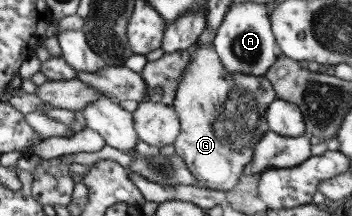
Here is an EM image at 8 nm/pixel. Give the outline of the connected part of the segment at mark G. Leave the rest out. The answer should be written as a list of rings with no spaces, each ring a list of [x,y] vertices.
[[[191,45],[189,47],[189,63],[181,71],[179,85],[170,103],[179,122],[179,133],[173,146],[175,154],[183,163],[198,185],[211,190],[226,192],[238,182],[238,177],[247,163],[253,158],[253,146],[268,130],[265,121],[267,105],[276,99],[272,86],[263,76],[243,75],[243,73],[227,73],[219,63],[213,45]]]

